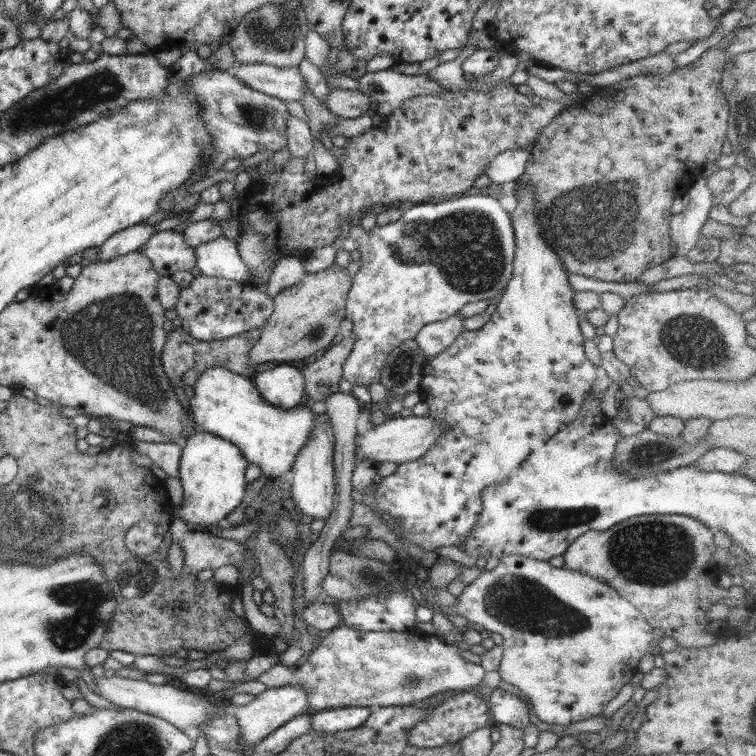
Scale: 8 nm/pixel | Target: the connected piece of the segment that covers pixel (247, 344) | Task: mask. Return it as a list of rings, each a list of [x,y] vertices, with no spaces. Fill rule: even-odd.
[[[180,327],[167,333],[160,362],[164,374],[168,376],[167,380],[172,383],[171,390],[173,390],[174,384],[181,379],[183,374],[191,368],[193,368],[198,375],[207,368],[217,366],[218,368],[225,368],[229,370],[229,372],[237,375],[248,376],[252,366],[248,362],[247,354],[253,347],[253,344],[255,344],[255,341],[259,339],[260,334],[260,329],[251,329],[226,339],[203,342],[201,340],[195,340],[195,338],[189,336],[189,334]]]

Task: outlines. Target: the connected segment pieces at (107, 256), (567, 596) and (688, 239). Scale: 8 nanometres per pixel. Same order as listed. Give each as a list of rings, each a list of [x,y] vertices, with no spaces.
[[[142,223],[127,227],[119,232],[115,232],[103,242],[99,248],[99,252],[90,262],[104,262],[115,259],[119,256],[137,251],[139,246],[142,246],[155,232],[152,226]]]
[[[515,554],[503,555],[497,566],[489,571],[481,570],[477,578],[464,586],[462,593],[457,597],[457,601],[453,605],[438,608],[438,610],[444,617],[445,614],[462,616],[469,622],[478,624],[482,629],[502,636],[502,657],[497,666],[500,680],[517,686],[529,698],[529,702],[533,707],[533,714],[537,716],[539,721],[547,723],[547,725],[554,724],[565,727],[569,723],[579,722],[591,718],[591,716],[598,716],[603,711],[605,705],[617,695],[621,686],[627,684],[631,680],[631,676],[638,672],[637,664],[641,660],[641,656],[647,652],[649,643],[651,643],[651,639],[654,637],[653,629],[647,624],[647,620],[641,616],[639,610],[630,602],[627,602],[625,598],[621,598],[608,584],[563,566],[556,568],[549,565],[547,561],[533,560],[532,558]]]
[[[697,176],[693,184],[689,187],[686,192],[688,204],[684,207],[684,210],[675,216],[672,216],[669,223],[669,235],[670,235],[670,254],[672,257],[685,257],[687,251],[693,250],[695,242],[701,236],[699,230],[703,226],[703,223],[708,218],[708,213],[712,207],[713,200],[707,187],[706,178]]]

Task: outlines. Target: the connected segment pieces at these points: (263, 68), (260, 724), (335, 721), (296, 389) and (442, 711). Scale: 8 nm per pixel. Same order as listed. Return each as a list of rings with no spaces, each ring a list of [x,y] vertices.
[[[265,63],[235,64],[230,72],[251,90],[281,101],[299,102],[307,90],[307,82],[295,66],[283,68]]]
[[[285,684],[277,688],[266,688],[261,694],[254,696],[253,700],[245,706],[228,706],[227,713],[230,713],[235,719],[240,731],[238,742],[242,743],[247,749],[263,741],[265,736],[274,732],[285,722],[301,715],[307,708],[305,688],[301,684]]]
[[[346,707],[317,711],[310,716],[310,730],[326,734],[352,730],[364,725],[371,710],[369,707]]]
[[[278,364],[271,370],[259,371],[254,375],[254,381],[259,396],[281,410],[298,406],[305,394],[303,375],[291,365]]]
[[[459,692],[455,696],[449,696],[441,704],[437,704],[431,710],[428,710],[420,722],[407,732],[407,743],[416,748],[436,748],[446,743],[460,742],[471,732],[487,726],[490,723],[488,704],[484,702],[475,692]]]

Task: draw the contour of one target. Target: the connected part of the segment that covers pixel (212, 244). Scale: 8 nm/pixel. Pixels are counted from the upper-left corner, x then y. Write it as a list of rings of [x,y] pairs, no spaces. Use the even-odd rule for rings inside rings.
[[[219,236],[194,249],[195,265],[201,275],[247,283],[249,270],[238,257],[236,242]]]

